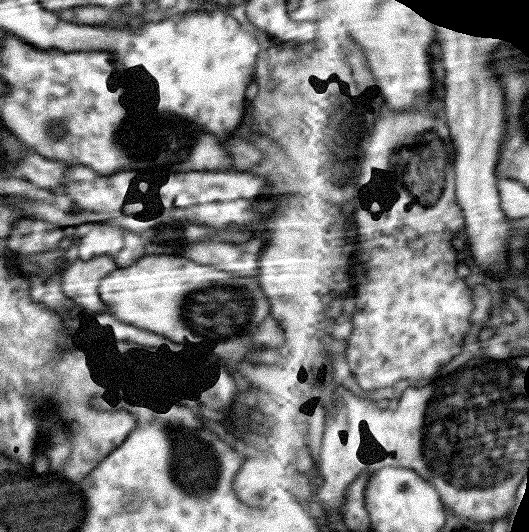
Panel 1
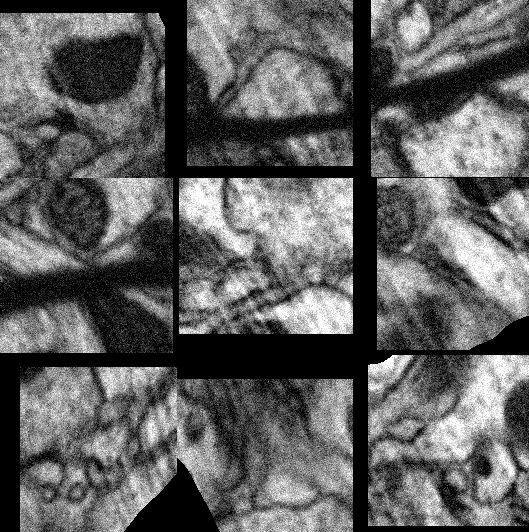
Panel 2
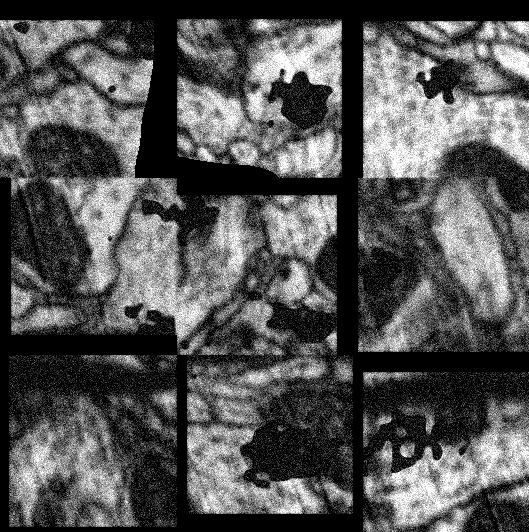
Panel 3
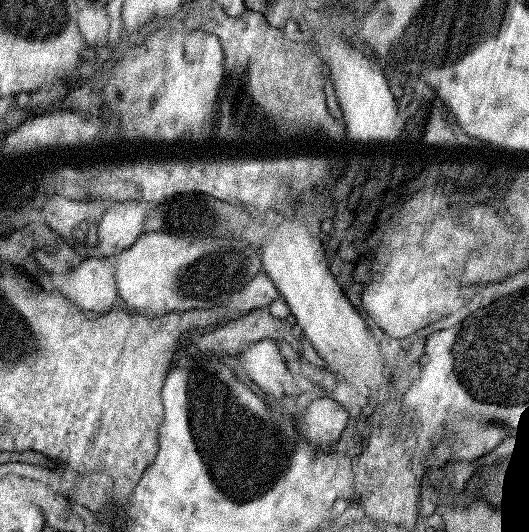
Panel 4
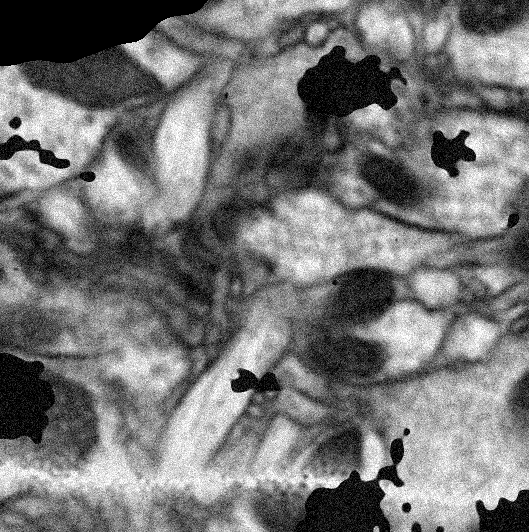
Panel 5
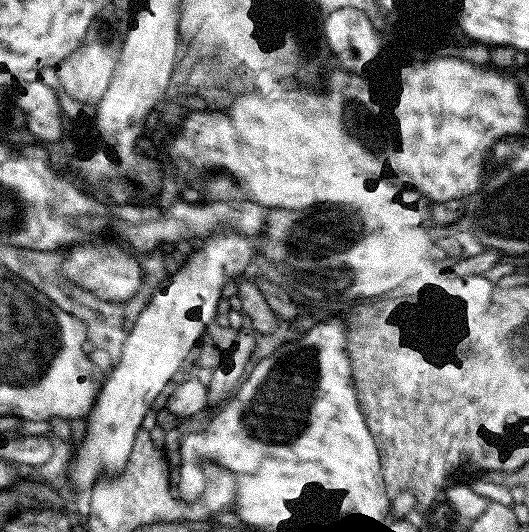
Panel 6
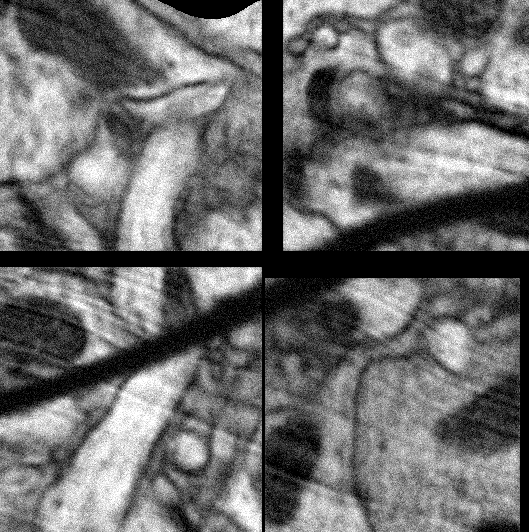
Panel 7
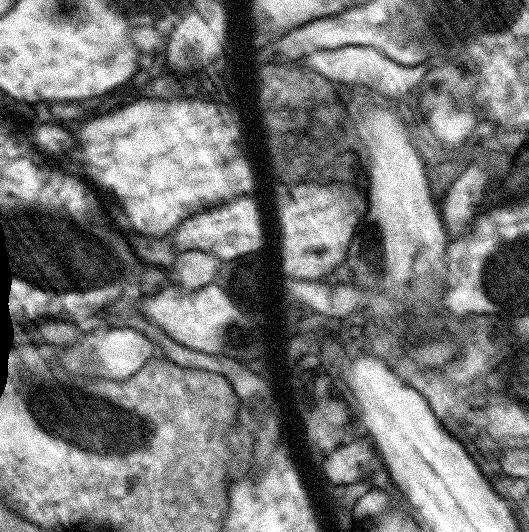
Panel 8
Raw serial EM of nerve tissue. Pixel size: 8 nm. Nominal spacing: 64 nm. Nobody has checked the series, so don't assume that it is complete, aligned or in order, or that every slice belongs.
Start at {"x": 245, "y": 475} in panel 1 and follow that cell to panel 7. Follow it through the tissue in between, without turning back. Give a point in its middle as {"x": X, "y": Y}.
{"x": 186, "y": 451}

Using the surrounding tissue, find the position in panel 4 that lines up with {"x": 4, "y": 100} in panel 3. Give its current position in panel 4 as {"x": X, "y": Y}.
{"x": 91, "y": 62}

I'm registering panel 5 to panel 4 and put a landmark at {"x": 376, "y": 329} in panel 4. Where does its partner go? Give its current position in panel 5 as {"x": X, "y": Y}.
{"x": 173, "y": 400}

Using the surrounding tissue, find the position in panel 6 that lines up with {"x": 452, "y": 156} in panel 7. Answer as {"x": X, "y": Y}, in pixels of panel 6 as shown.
{"x": 426, "y": 93}

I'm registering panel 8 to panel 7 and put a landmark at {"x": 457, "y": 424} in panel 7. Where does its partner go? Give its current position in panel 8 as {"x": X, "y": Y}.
{"x": 128, "y": 423}

